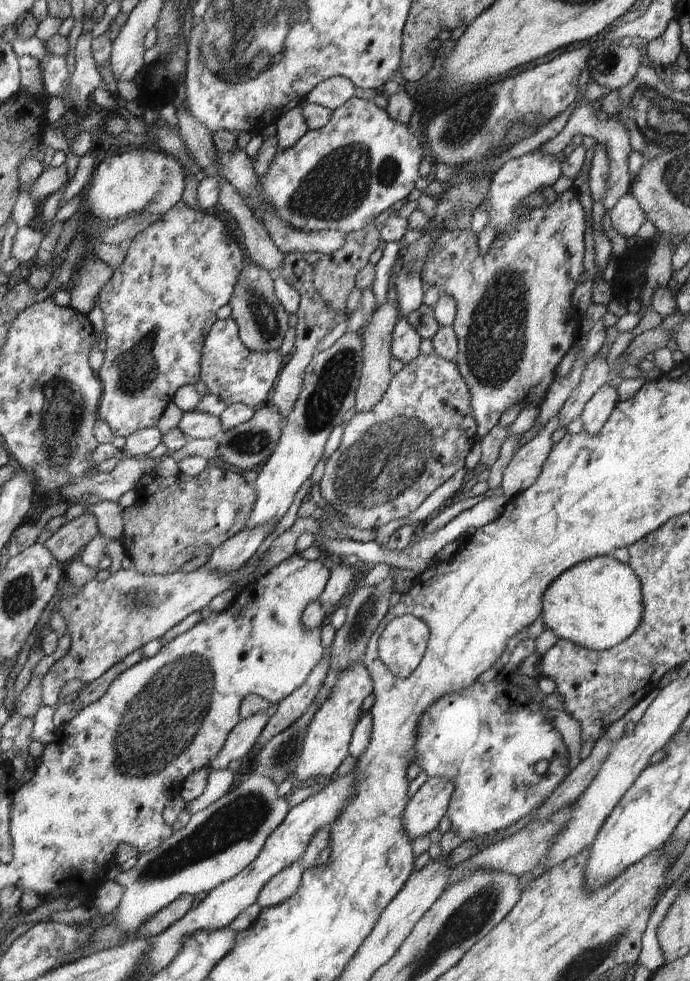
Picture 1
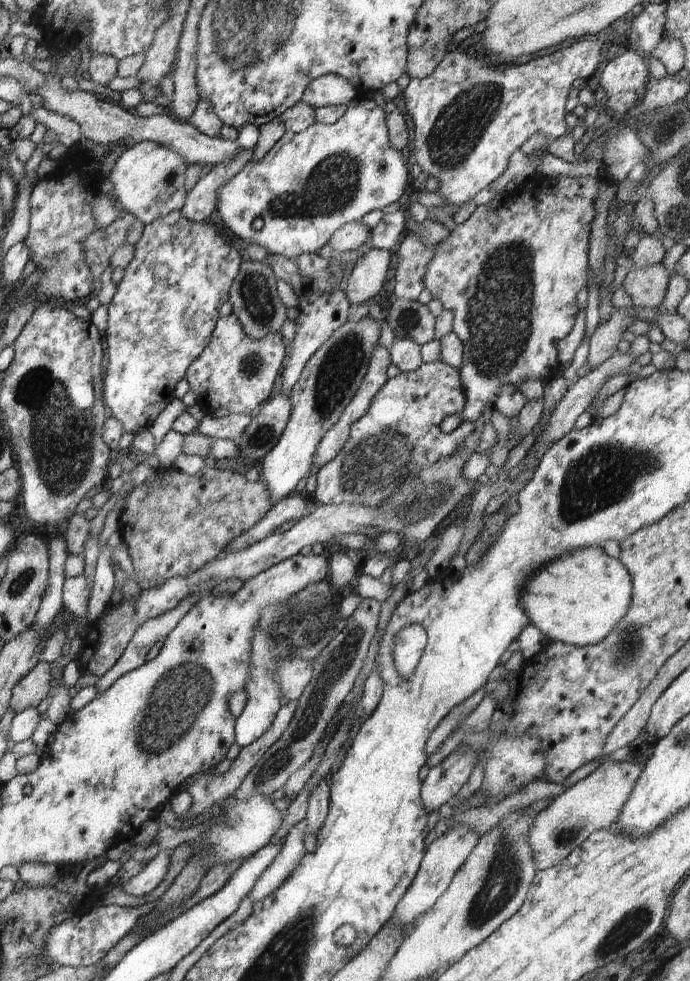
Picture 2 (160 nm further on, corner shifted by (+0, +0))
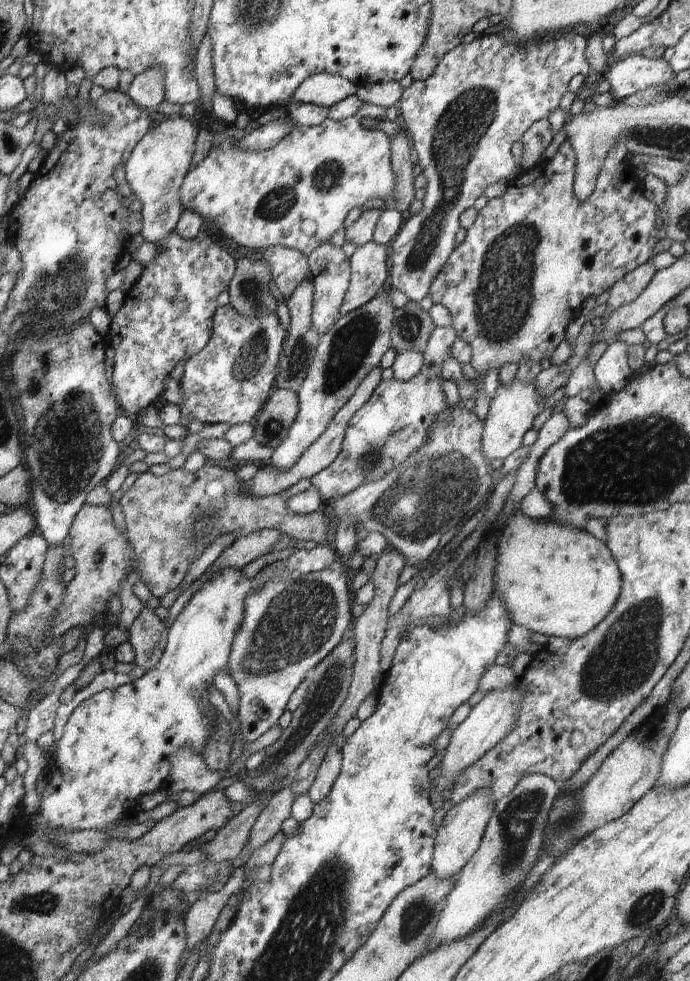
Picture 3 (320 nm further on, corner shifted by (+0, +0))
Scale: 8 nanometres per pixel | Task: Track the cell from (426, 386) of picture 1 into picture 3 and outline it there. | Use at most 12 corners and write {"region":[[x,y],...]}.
{"region":[[443,378],[382,380],[336,460],[311,478],[338,498],[421,447],[450,406]]}

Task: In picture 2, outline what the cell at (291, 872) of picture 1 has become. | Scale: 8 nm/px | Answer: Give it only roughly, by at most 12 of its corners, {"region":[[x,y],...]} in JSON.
{"region":[[308,821],[290,830],[272,864],[257,878],[249,898],[278,889],[305,852]]}

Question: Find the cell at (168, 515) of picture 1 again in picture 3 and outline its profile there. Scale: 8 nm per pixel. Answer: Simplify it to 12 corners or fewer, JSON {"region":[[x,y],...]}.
{"region":[[234,471],[139,475],[119,502],[138,576],[162,598],[216,538],[276,529],[325,544]]}

